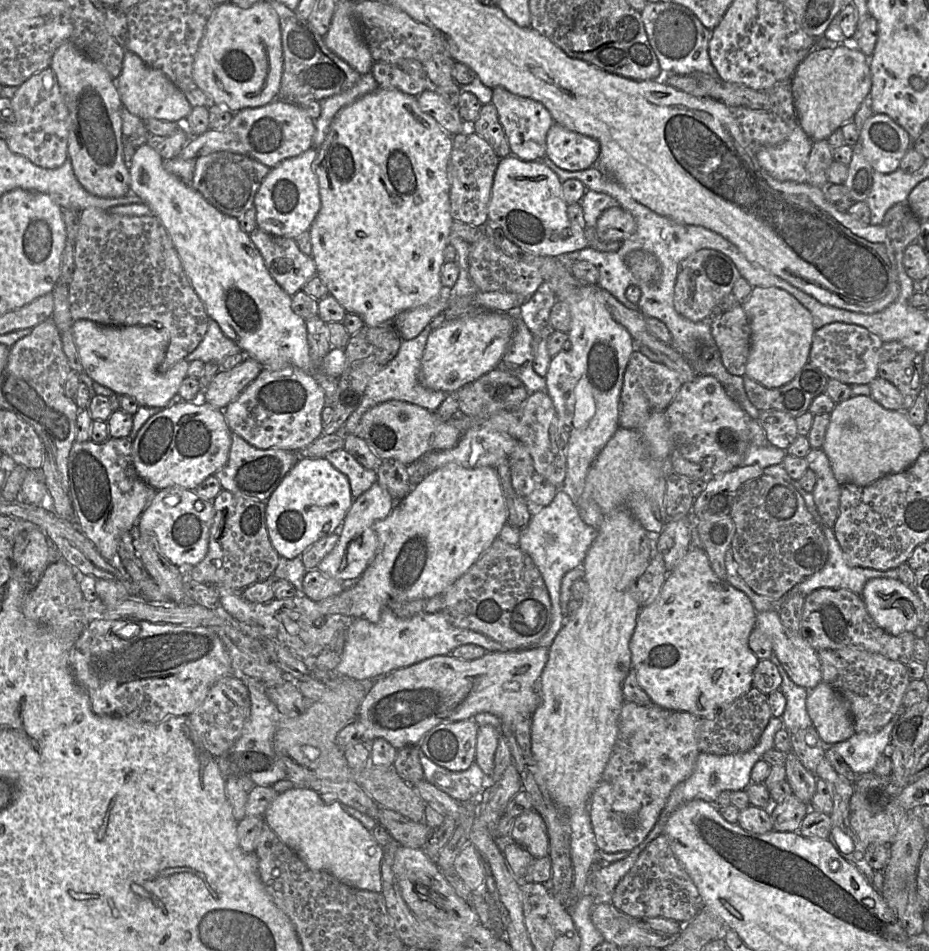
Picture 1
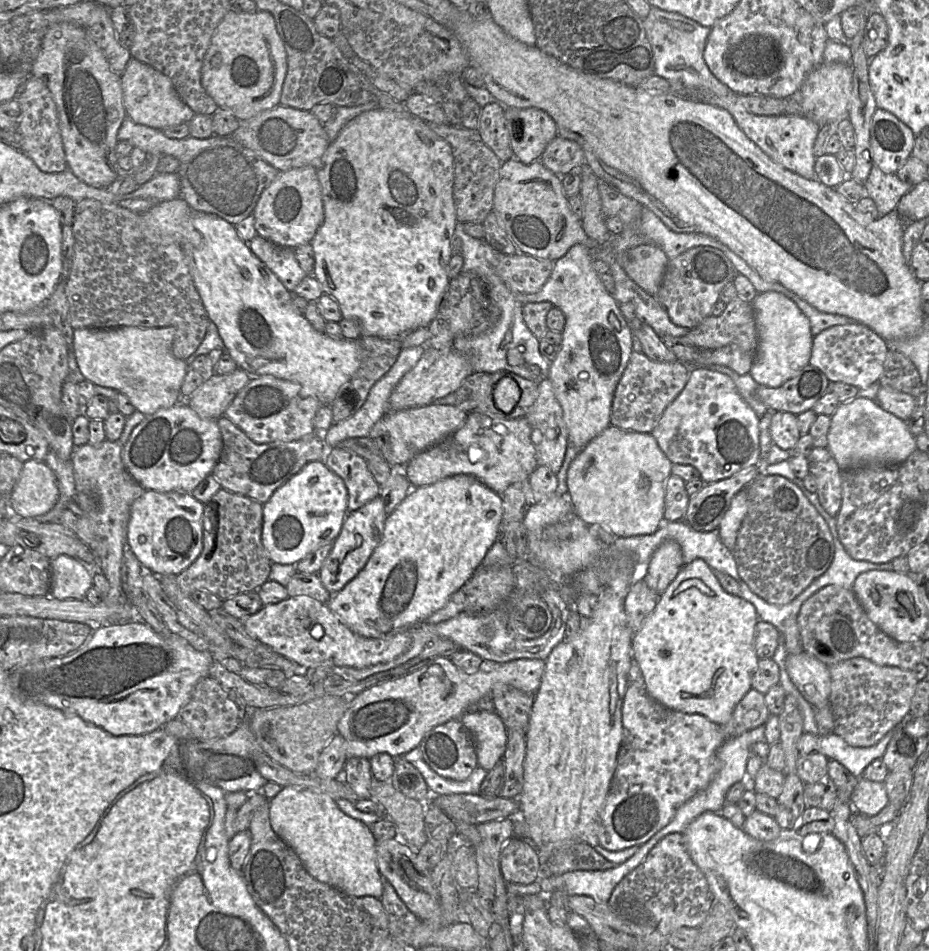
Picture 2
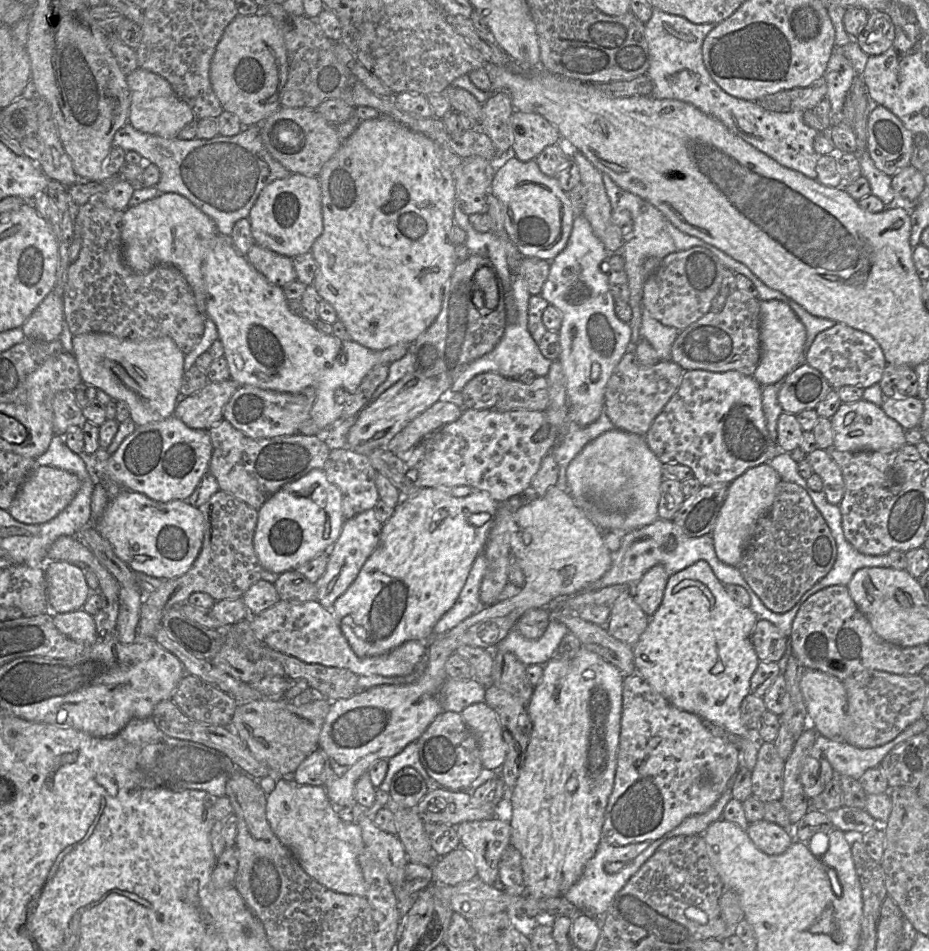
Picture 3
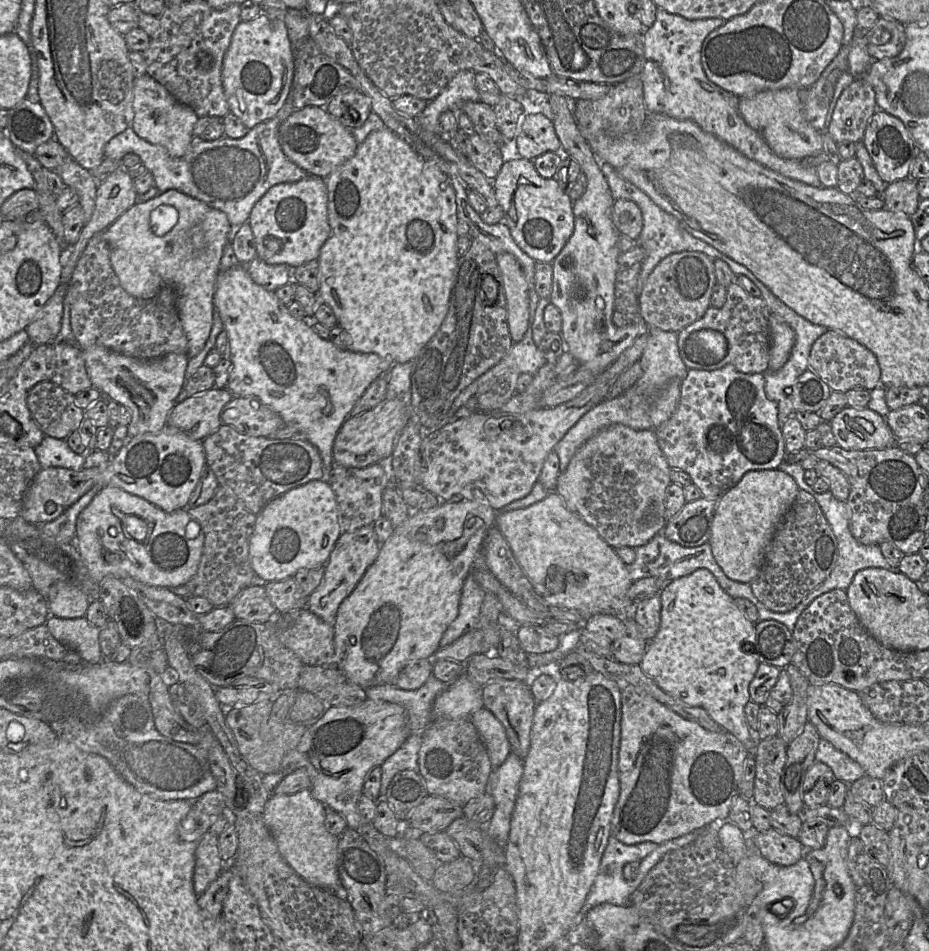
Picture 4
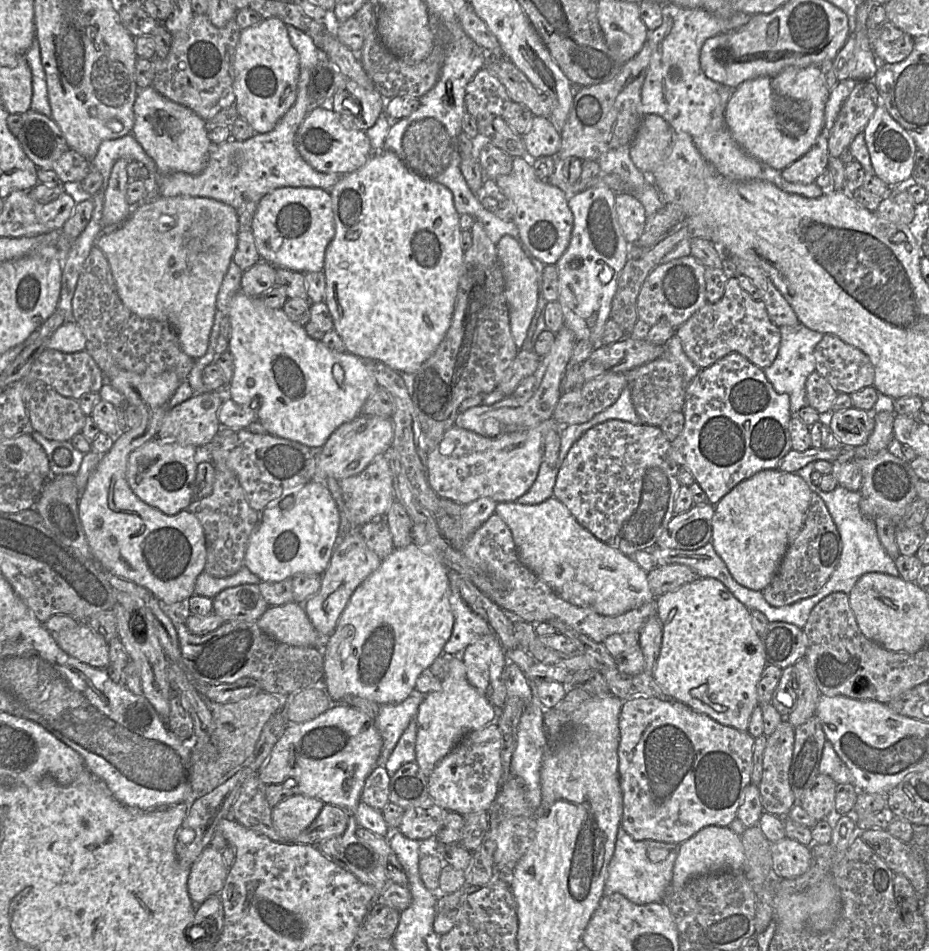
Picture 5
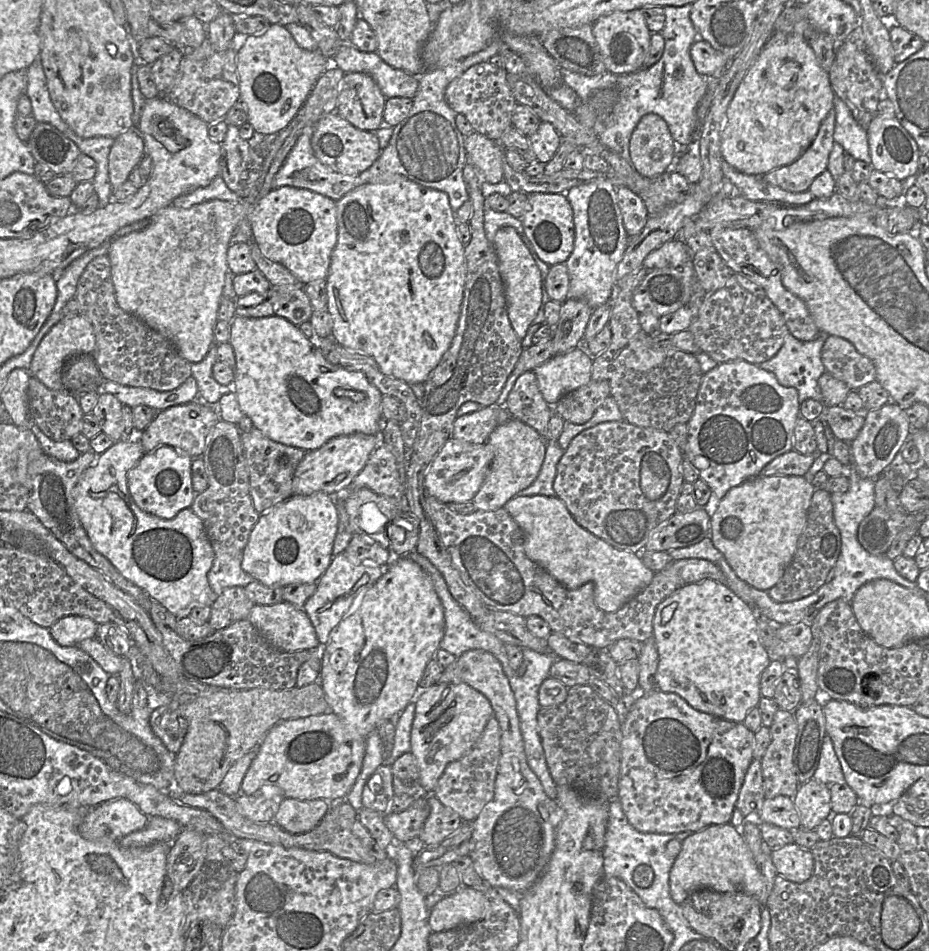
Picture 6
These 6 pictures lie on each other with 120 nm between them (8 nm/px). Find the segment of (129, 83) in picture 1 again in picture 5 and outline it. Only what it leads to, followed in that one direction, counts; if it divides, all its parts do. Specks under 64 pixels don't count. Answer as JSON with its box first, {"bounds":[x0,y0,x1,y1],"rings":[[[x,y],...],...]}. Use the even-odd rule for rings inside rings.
{"bounds":[132,85,212,175],"rings":[[[153,85],[139,89],[134,114],[132,134],[155,161],[159,175],[171,172],[199,174],[204,170],[212,144],[206,120],[190,108],[165,98]]]}

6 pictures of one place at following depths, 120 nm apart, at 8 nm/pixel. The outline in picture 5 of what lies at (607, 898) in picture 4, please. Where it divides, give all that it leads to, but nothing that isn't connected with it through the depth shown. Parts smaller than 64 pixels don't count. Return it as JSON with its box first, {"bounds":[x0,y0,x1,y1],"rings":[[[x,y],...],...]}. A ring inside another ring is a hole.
{"bounds":[603,825,679,904],"rings":[[[621,825],[616,834],[615,847],[608,863],[603,895],[620,893],[628,900],[637,904],[661,902],[664,893],[671,882],[672,871],[678,853],[679,844],[655,841],[650,839],[635,840]],[[648,848],[668,850],[668,855],[661,861],[652,862],[647,856]]]}

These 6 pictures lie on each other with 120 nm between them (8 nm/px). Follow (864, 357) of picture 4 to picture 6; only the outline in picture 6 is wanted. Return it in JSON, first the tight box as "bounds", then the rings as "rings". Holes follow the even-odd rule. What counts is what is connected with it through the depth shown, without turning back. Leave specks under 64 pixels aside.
{"bounds":[821,335,876,391],"rings":[[[829,335],[825,339],[821,360],[826,372],[845,383],[851,391],[876,380],[875,367],[871,360],[841,337]]]}

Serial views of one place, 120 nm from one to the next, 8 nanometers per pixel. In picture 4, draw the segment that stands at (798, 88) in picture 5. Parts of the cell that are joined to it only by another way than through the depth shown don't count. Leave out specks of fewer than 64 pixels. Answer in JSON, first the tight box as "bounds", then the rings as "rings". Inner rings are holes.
{"bounds":[738,89,824,160],"rings":[[[798,89],[766,90],[750,97],[739,97],[738,110],[747,125],[763,137],[776,155],[794,160],[810,156],[824,158],[821,131],[806,121],[801,92]]]}

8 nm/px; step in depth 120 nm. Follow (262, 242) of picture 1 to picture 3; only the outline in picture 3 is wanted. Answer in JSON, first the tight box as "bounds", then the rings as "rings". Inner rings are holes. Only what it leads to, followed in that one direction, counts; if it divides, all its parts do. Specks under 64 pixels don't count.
{"bounds":[246,244,296,287],"rings":[[[254,244],[246,259],[271,284],[283,287],[296,280],[293,258]]]}

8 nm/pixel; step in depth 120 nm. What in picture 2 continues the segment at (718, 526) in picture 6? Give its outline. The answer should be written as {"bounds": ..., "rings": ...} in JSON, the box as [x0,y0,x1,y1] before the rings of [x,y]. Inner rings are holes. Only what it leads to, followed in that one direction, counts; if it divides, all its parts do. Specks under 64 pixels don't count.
{"bounds":[718,489,748,551],"rings":[[[746,489],[740,490],[732,499],[731,504],[718,527],[722,543],[733,551],[742,521],[748,511]]]}

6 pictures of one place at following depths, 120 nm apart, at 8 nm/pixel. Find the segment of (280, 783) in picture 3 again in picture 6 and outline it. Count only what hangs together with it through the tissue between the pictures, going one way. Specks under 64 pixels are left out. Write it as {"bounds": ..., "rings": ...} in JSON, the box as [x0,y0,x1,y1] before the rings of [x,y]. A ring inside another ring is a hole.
{"bounds":[273,798,329,834],"rings":[[[284,798],[273,822],[290,834],[303,834],[315,828],[328,810],[329,802],[327,800]]]}

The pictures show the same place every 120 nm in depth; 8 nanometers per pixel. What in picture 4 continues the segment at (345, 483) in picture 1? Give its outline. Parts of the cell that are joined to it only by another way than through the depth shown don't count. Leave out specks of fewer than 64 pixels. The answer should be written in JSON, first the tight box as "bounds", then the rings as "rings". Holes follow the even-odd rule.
{"bounds":[249,480,341,582],"rings":[[[311,480],[272,499],[257,514],[249,540],[251,566],[267,582],[293,577],[302,569],[324,568],[341,533],[337,500],[330,484]]]}

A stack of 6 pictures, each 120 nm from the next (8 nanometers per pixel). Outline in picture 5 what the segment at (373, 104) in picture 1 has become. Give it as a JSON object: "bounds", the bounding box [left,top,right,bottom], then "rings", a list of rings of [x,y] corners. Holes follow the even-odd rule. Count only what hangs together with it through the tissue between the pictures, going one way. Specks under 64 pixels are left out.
{"bounds":[323,148,464,374],"rings":[[[385,148],[374,151],[368,161],[356,171],[342,175],[329,193],[335,234],[325,252],[323,272],[326,278],[324,302],[331,313],[333,329],[341,337],[348,353],[363,359],[382,362],[398,373],[415,374],[444,339],[455,308],[464,251],[460,243],[460,215],[454,207],[453,194],[444,185],[423,179],[409,170],[393,152]]]}

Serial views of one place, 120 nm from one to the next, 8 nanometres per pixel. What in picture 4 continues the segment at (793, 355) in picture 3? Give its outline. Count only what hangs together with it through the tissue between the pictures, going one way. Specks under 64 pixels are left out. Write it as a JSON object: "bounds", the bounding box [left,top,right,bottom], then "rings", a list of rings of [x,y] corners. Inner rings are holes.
{"bounds":[768,315,795,372],"rings":[[[769,315],[770,349],[768,370],[775,372],[787,362],[795,343],[794,330],[779,316]]]}

